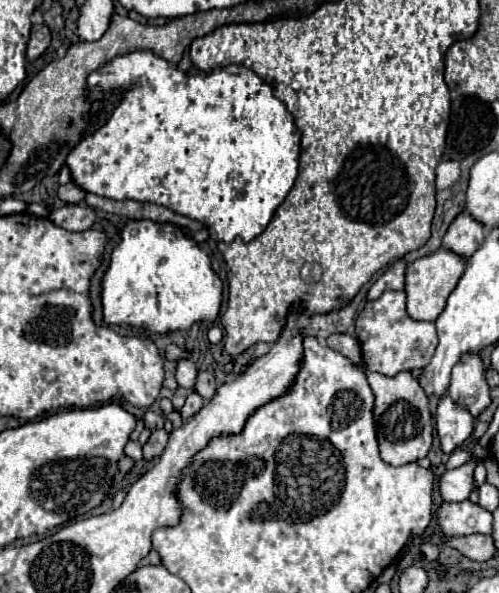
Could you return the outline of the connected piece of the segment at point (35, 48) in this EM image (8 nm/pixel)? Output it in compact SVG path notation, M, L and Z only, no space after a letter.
M34 25L32 27L32 33L30 33L30 41L28 41L28 49L26 49L26 55L30 61L38 59L46 47L50 45L50 31L46 25Z

